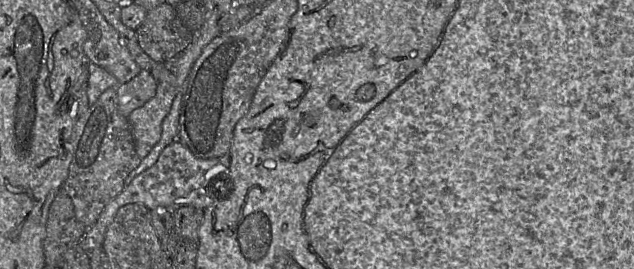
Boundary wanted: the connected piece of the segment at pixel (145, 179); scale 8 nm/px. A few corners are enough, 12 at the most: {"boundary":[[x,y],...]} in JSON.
{"boundary":[[178,140],[136,176],[87,229],[86,252],[102,248],[127,204],[172,213],[204,210],[211,180],[230,155],[200,159]]}

